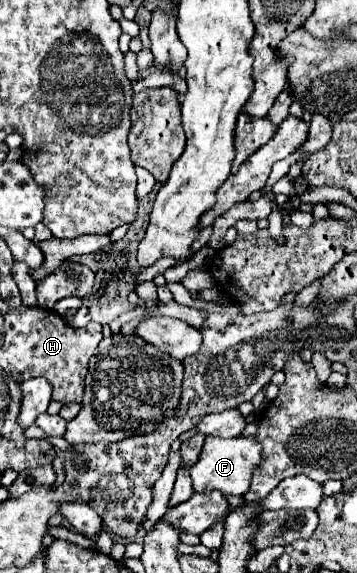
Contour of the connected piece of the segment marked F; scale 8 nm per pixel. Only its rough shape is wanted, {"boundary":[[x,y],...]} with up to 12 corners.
{"boundary":[[207,436],[193,490],[243,496],[259,464],[251,438]]}

